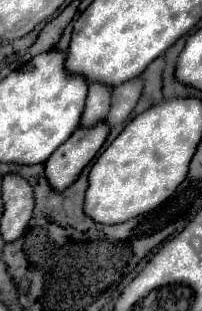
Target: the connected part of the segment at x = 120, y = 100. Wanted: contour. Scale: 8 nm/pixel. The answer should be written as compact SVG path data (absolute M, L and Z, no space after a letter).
M132 78L132 80L114 88L112 108L110 108L110 114L106 118L110 126L116 126L116 124L120 124L122 120L126 120L130 116L132 108L136 106L136 102L142 94L142 88L144 88L144 82L140 78Z

